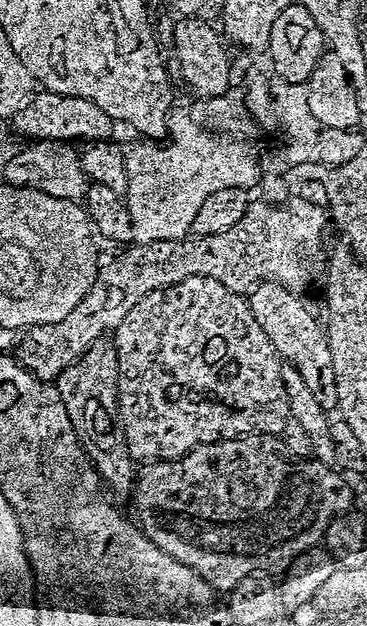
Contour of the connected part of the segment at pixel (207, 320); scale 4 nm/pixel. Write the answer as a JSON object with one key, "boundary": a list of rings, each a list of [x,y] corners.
{"boundary":[[[183,278],[183,282],[175,282],[175,286],[167,286],[163,290],[155,290],[147,294],[147,298],[139,298],[132,310],[127,310],[123,322],[119,322],[116,332],[111,336],[113,349],[117,352],[117,398],[115,401],[115,419],[127,442],[127,450],[134,461],[152,462],[154,460],[177,460],[186,456],[192,448],[201,444],[213,444],[216,440],[233,440],[236,436],[277,436],[283,430],[285,421],[290,419],[287,390],[283,386],[281,373],[282,359],[271,346],[267,334],[263,334],[263,326],[255,322],[255,314],[251,314],[248,299],[240,292],[227,290],[223,282],[215,282],[215,278]]]}

